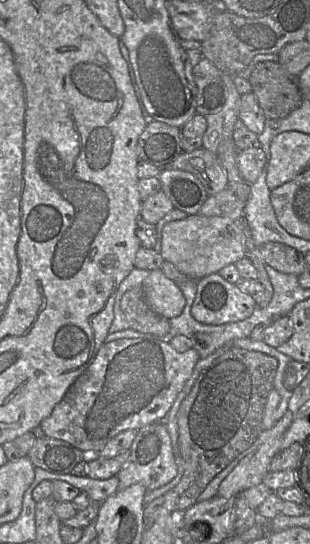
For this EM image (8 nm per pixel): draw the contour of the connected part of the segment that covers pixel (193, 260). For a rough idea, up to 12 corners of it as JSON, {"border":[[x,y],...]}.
{"border":[[188,215],[160,255],[192,280],[245,257],[241,221]]}

